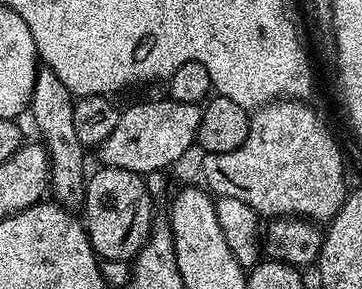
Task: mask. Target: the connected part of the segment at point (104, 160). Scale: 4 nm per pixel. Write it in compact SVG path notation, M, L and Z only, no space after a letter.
M163 100L140 101L121 112L118 127L114 127L114 131L110 131L98 146L101 166L122 167L126 171L147 175L167 170L167 165L187 155L188 148L196 145L201 106Z

